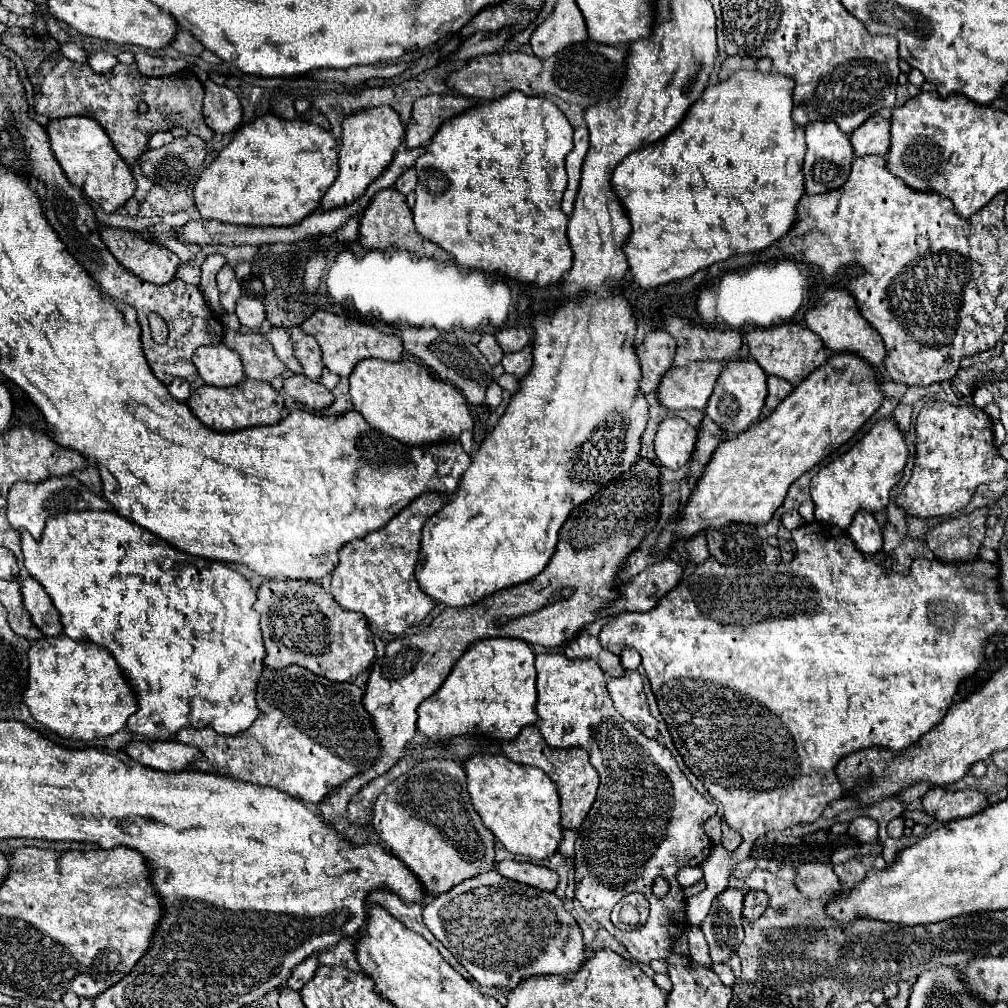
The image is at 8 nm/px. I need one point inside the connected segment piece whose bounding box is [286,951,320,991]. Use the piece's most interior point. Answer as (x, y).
(304, 971)

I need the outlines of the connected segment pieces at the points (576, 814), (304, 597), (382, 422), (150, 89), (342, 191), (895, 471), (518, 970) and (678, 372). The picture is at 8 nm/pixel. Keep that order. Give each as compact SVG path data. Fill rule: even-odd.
M528 725L524 727L516 739L502 743L502 753L516 763L522 765L530 765L530 767L538 767L542 769L546 775L550 775L550 779L556 783L558 787L558 795L560 795L560 805L562 805L562 827L564 829L578 829L580 823L584 821L584 817L588 815L596 791L598 791L598 773L596 769L590 765L588 761L588 753L584 749L550 749L546 745L546 741L542 739L540 731L536 725Z
M270 579L258 587L254 609L260 613L264 637L264 667L282 669L300 665L332 681L352 681L374 661L372 631L364 615L342 609L334 597L314 581Z
M364 359L350 373L350 395L354 409L374 429L406 445L432 445L458 439L462 431L474 427L462 393L452 383L436 379L420 361L402 359L390 363Z
M60 51L50 55L44 53L44 63L40 67L36 65L34 69L36 113L42 113L50 119L68 115L86 115L96 119L106 129L114 149L128 163L128 167L132 167L148 149L148 141L156 131L184 127L202 141L210 141L214 137L214 131L204 123L202 117L204 87L192 71L180 71L170 77L146 77L140 75L136 63L116 63L108 73L94 73L88 63L74 63ZM140 101L148 103L146 113L138 113Z
M372 107L360 113L354 113L342 123L342 145L340 145L340 171L328 193L324 195L322 209L346 207L360 199L370 183L392 163L396 149L404 141L404 123L392 107Z
M892 417L880 419L850 451L840 455L822 467L810 483L816 521L846 529L858 509L876 513L886 507L890 489L902 479L904 465L908 461L908 447L904 431Z
M494 869L476 875L474 879L466 879L450 891L434 897L424 907L424 923L482 987L498 987L512 991L526 977L576 973L586 961L582 931L578 927L578 921L564 907L564 901L554 891L542 891L506 879Z
M696 361L686 367L670 367L658 387L658 399L670 409L704 409L726 363Z

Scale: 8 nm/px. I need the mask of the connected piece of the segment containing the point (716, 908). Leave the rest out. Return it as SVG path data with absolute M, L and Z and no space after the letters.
M728 887L714 897L706 919L700 925L706 935L710 957L714 963L724 963L742 943L742 907L744 893L740 889Z

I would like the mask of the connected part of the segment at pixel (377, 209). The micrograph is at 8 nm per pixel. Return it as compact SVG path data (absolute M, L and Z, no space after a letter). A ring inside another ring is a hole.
M392 187L390 189L382 189L378 191L368 207L364 209L362 217L360 217L360 229L358 229L358 235L360 235L360 243L366 247L366 249L386 249L386 247L396 247L396 249L406 249L418 257L432 257L436 261L448 261L448 253L442 249L442 247L436 247L432 241L424 239L416 227L414 227L414 221L412 221L412 211L410 207L406 205L406 195L394 191Z

